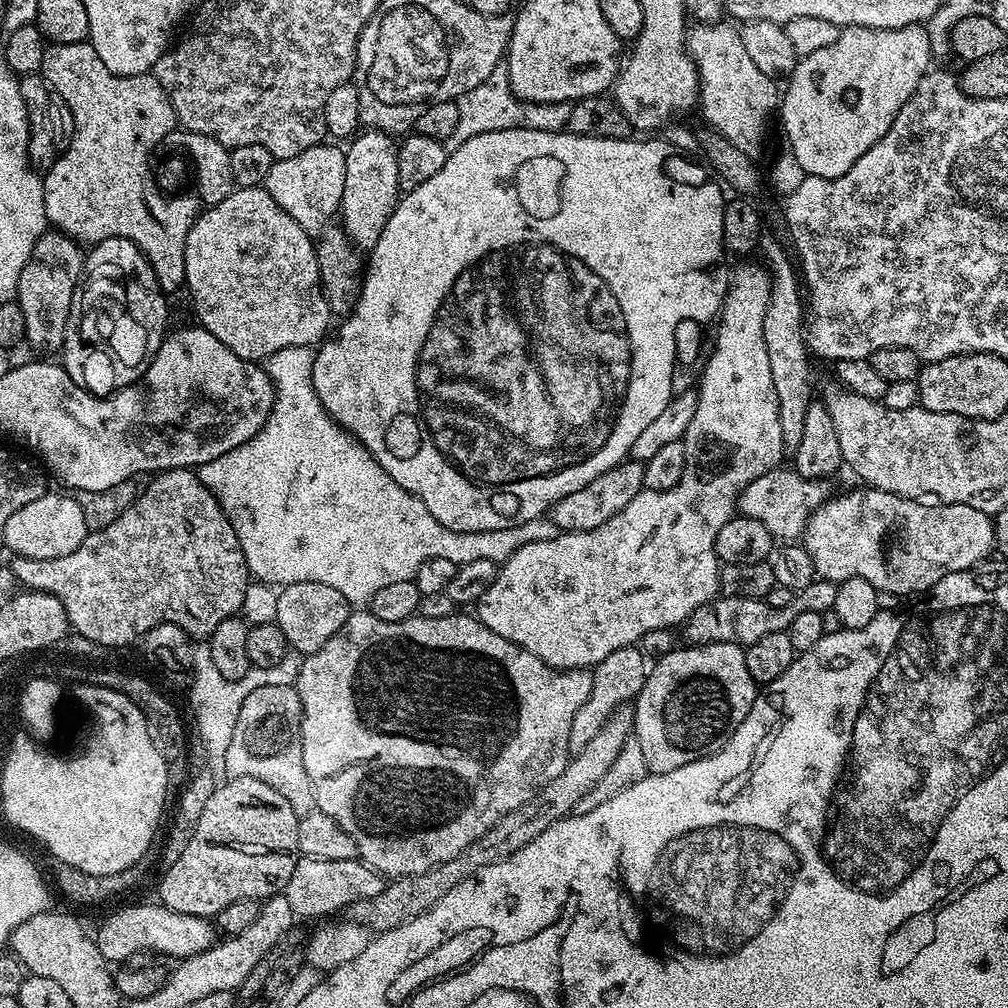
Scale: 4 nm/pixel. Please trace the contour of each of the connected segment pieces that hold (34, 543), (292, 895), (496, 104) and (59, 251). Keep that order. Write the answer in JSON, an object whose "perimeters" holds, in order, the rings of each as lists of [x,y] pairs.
{"perimeters":[[[[49,490],[42,498],[34,498],[34,502],[29,502],[27,506],[22,506],[22,510],[10,514],[9,520],[6,521],[6,530],[2,533],[2,540],[9,548],[9,553],[26,558],[62,558],[66,554],[74,554],[74,550],[82,546],[89,533],[86,518],[82,518],[82,506],[78,506],[75,495],[60,492]]],[[[301,856],[294,866],[294,874],[290,874],[290,882],[286,882],[283,895],[286,902],[290,902],[290,910],[293,917],[304,920],[312,920],[315,916],[326,916],[328,918],[331,912],[343,913],[354,902],[362,902],[366,898],[374,898],[374,894],[382,894],[385,877],[373,870],[373,868],[364,863],[363,860],[357,858],[354,860],[343,860],[342,862],[330,862],[322,858],[310,858],[309,856]]],[[[505,67],[495,68],[484,83],[476,86],[473,90],[468,90],[466,94],[459,97],[457,100],[459,106],[459,116],[457,129],[450,138],[444,140],[444,149],[448,154],[458,150],[463,142],[468,142],[470,138],[477,137],[478,134],[492,133],[494,130],[502,130],[513,127],[523,127],[528,129],[546,130],[547,132],[563,131],[569,122],[571,103],[546,103],[546,104],[525,104],[523,101],[517,99],[513,94],[513,90],[509,85],[508,71]]],[[[45,230],[38,238],[22,274],[18,278],[15,303],[26,318],[24,339],[37,354],[59,353],[64,347],[68,318],[72,314],[72,299],[84,275],[85,253],[81,245],[64,232]]]]}

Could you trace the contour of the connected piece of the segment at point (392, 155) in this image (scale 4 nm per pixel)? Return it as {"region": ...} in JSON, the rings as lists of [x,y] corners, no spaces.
{"region":[[[364,130],[347,145],[346,190],[342,190],[342,202],[338,213],[345,234],[360,250],[371,250],[378,242],[386,222],[395,210],[401,195],[396,161],[397,141],[387,132]]]}

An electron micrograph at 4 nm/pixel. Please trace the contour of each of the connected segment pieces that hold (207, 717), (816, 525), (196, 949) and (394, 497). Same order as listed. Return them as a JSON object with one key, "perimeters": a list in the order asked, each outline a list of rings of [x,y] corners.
{"perimeters":[[[[206,646],[195,649],[192,657],[190,677],[192,676],[192,716],[196,719],[196,732],[200,735],[200,744],[216,758],[223,758],[226,746],[230,746],[230,737],[234,735],[234,725],[238,722],[238,714],[242,710],[242,702],[254,694],[254,690],[262,690],[262,686],[295,685],[300,673],[302,656],[299,652],[288,651],[274,666],[269,668],[249,668],[242,678],[227,680],[218,674],[214,667],[214,658],[210,658],[210,650]]],[[[867,486],[860,487],[854,489],[853,492],[844,492],[841,496],[833,495],[817,512],[812,513],[812,517],[808,520],[802,543],[805,550],[810,554],[810,558],[814,558],[814,570],[819,579],[839,582],[841,580],[849,580],[850,578],[866,578],[866,582],[870,582],[870,586],[874,586],[877,592],[881,594],[889,592],[892,596],[908,596],[907,598],[912,598],[917,594],[927,593],[939,580],[946,578],[950,574],[975,569],[977,566],[980,566],[980,563],[988,555],[993,555],[996,547],[996,535],[994,534],[994,520],[989,513],[965,504],[941,504],[939,502],[911,500],[905,496],[890,494],[886,490],[878,490],[877,488],[869,488]]],[[[153,902],[153,904],[132,904],[129,908],[118,909],[113,916],[105,918],[104,925],[97,932],[94,932],[94,939],[98,950],[106,961],[124,960],[120,962],[128,962],[131,961],[128,959],[135,952],[161,952],[164,956],[176,956],[175,958],[197,956],[217,943],[218,932],[211,919],[203,916],[191,916],[190,914],[178,914],[159,902]]],[[[287,348],[286,350],[278,350],[268,357],[266,371],[268,377],[272,379],[272,385],[276,388],[276,397],[262,430],[258,430],[258,434],[254,434],[254,438],[250,438],[250,442],[246,442],[210,462],[201,464],[198,469],[200,481],[216,495],[216,500],[228,516],[228,521],[234,526],[234,534],[238,538],[238,542],[242,546],[242,554],[246,558],[246,566],[255,579],[257,576],[262,583],[276,584],[275,586],[293,584],[294,582],[322,582],[322,586],[334,586],[334,590],[341,592],[342,598],[346,598],[349,605],[364,606],[372,601],[374,594],[378,594],[378,590],[385,589],[393,582],[406,582],[413,579],[417,570],[422,566],[422,562],[426,562],[430,558],[450,558],[450,562],[454,562],[458,566],[466,562],[478,562],[482,558],[503,562],[510,558],[510,554],[514,554],[514,550],[518,550],[522,546],[532,542],[550,542],[550,538],[560,536],[560,528],[554,526],[551,518],[522,522],[518,526],[510,526],[506,530],[486,530],[485,532],[455,532],[442,526],[442,522],[438,522],[434,518],[434,514],[430,514],[430,510],[426,510],[426,506],[420,499],[410,495],[406,490],[402,490],[402,486],[398,486],[398,482],[394,482],[386,474],[386,470],[382,470],[382,466],[378,466],[378,462],[370,454],[370,450],[366,450],[366,446],[362,446],[356,437],[341,428],[333,420],[332,415],[324,409],[312,385],[312,367],[315,361],[316,352],[312,348]]]]}

